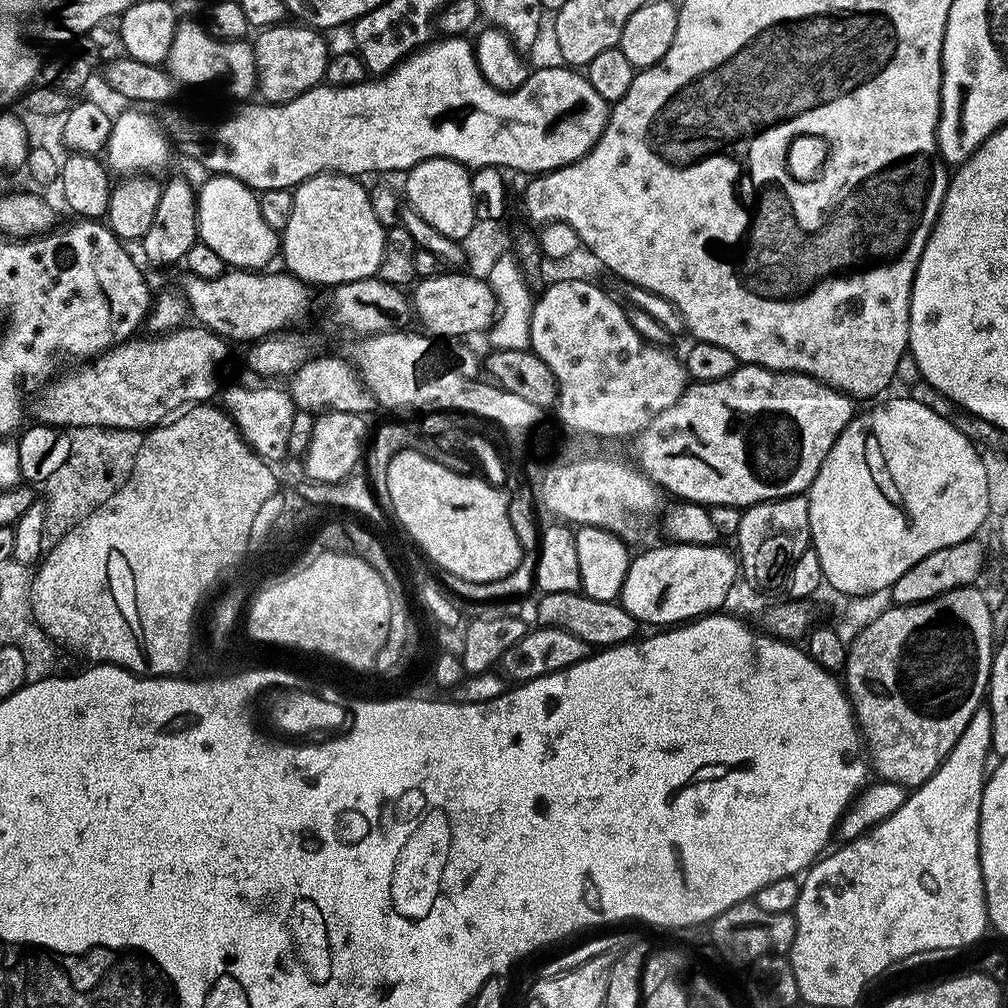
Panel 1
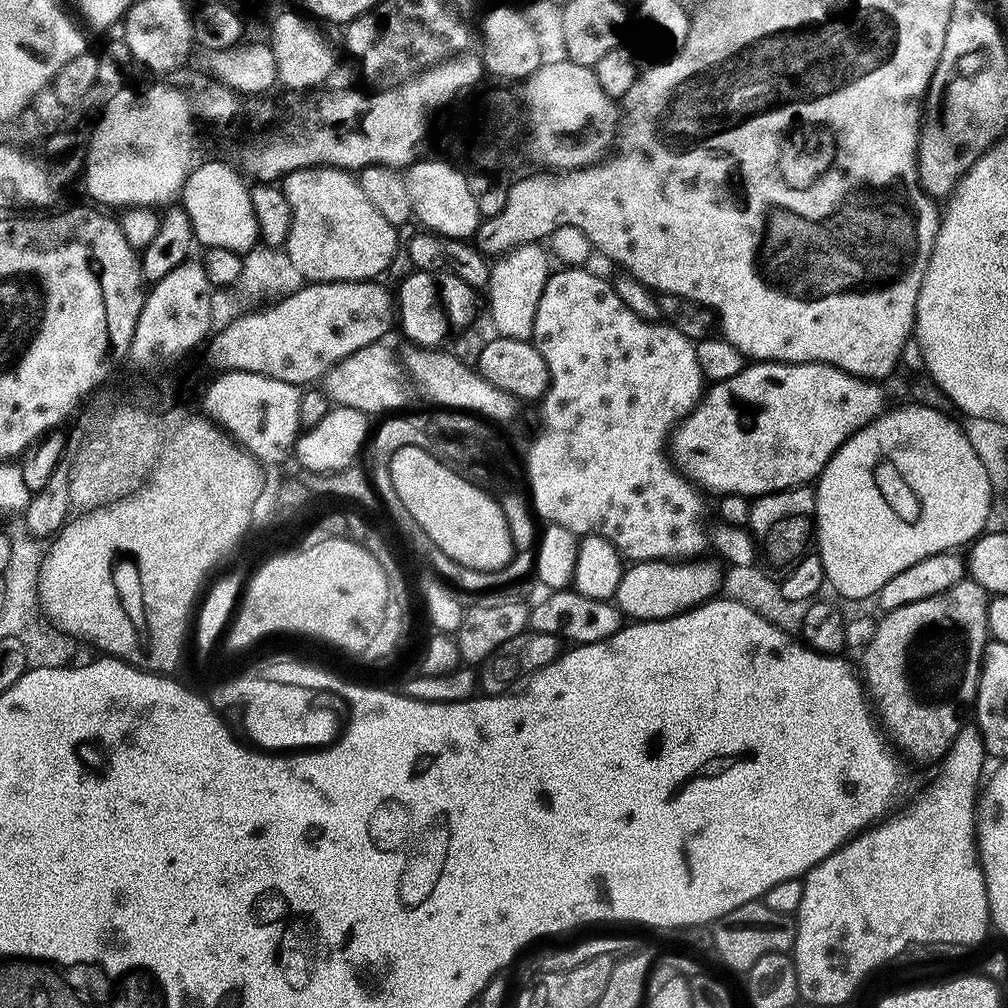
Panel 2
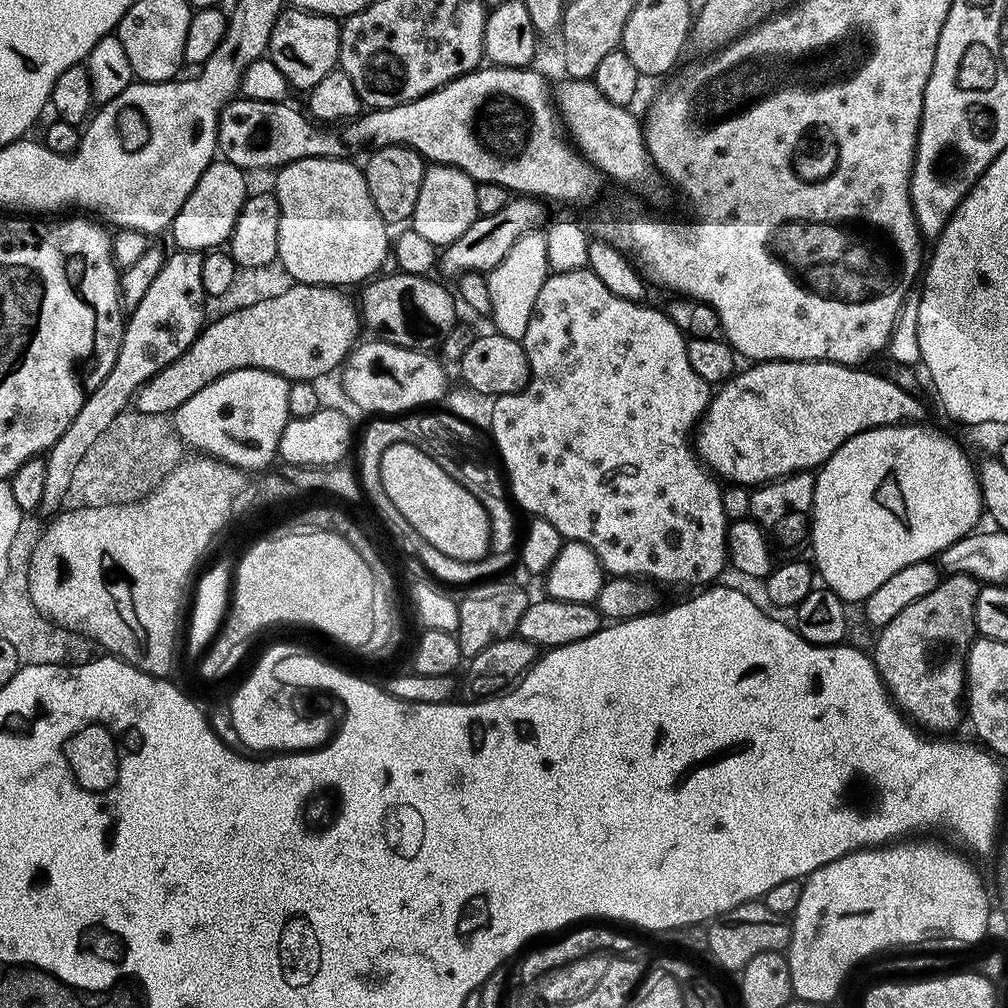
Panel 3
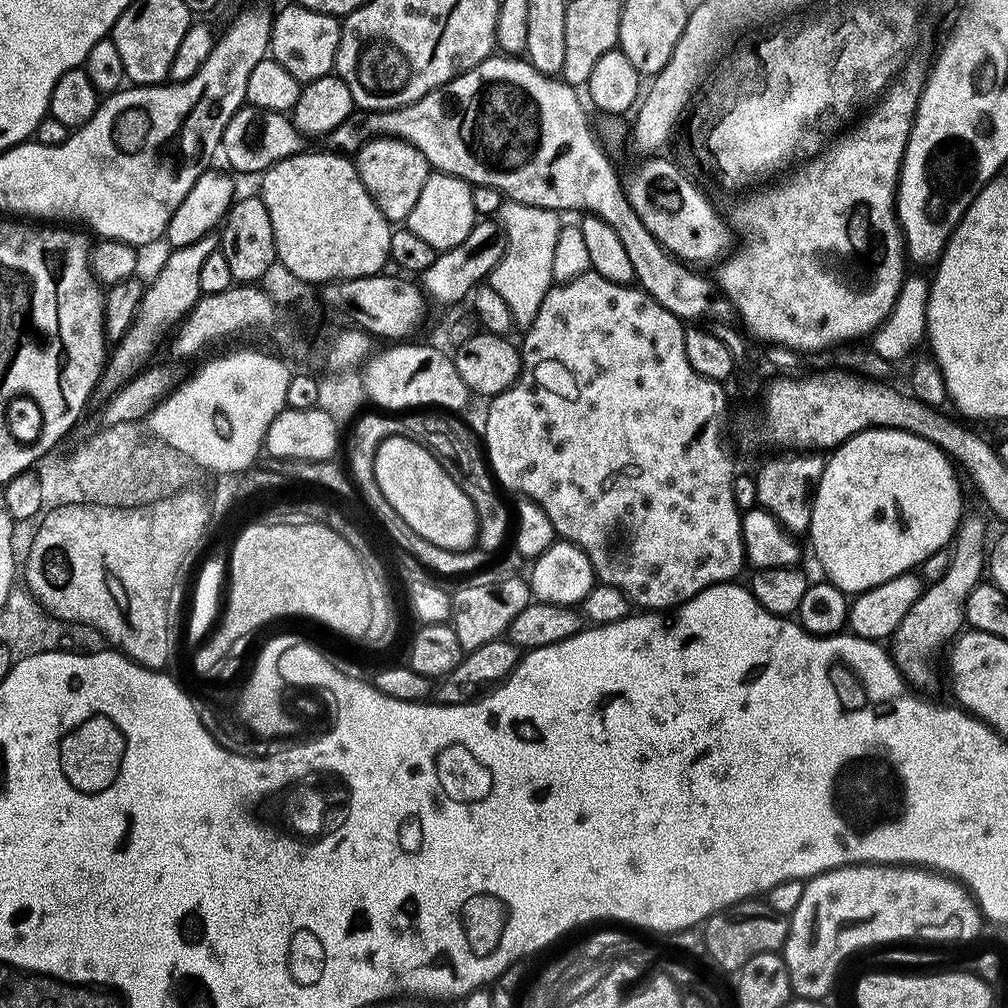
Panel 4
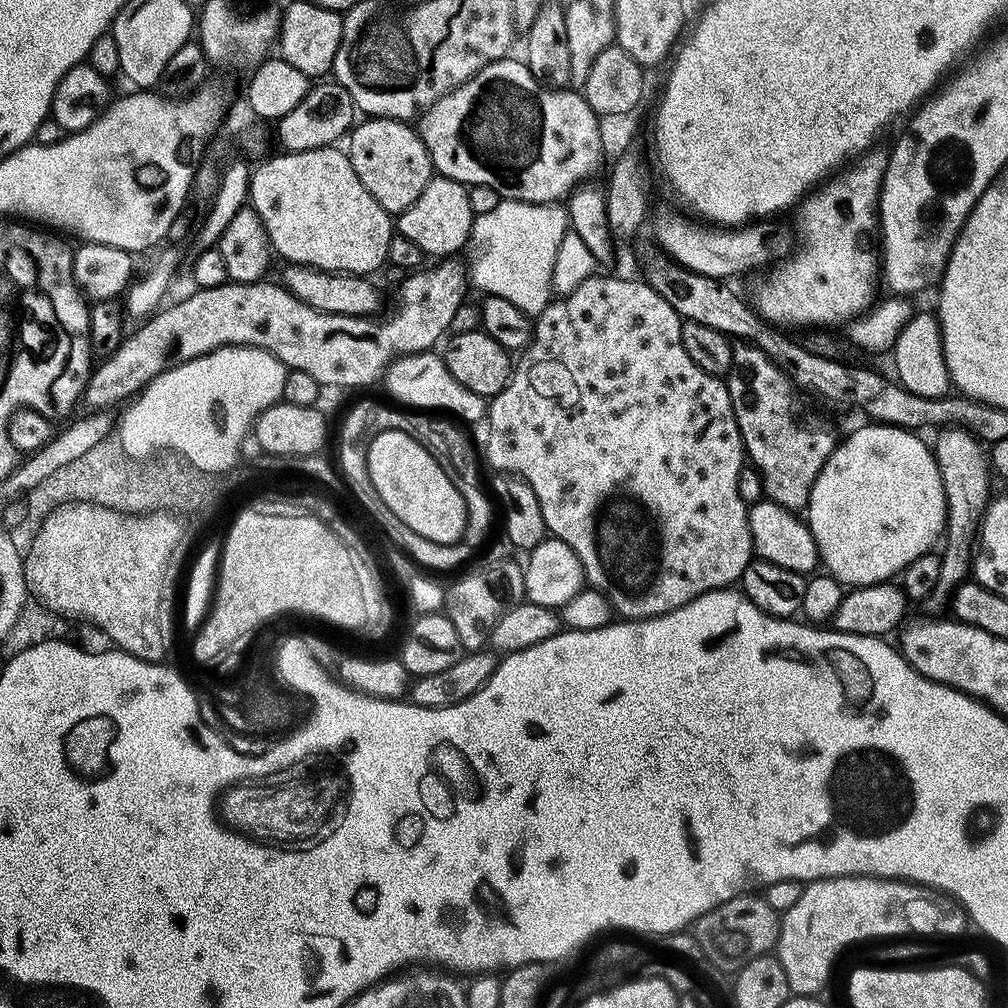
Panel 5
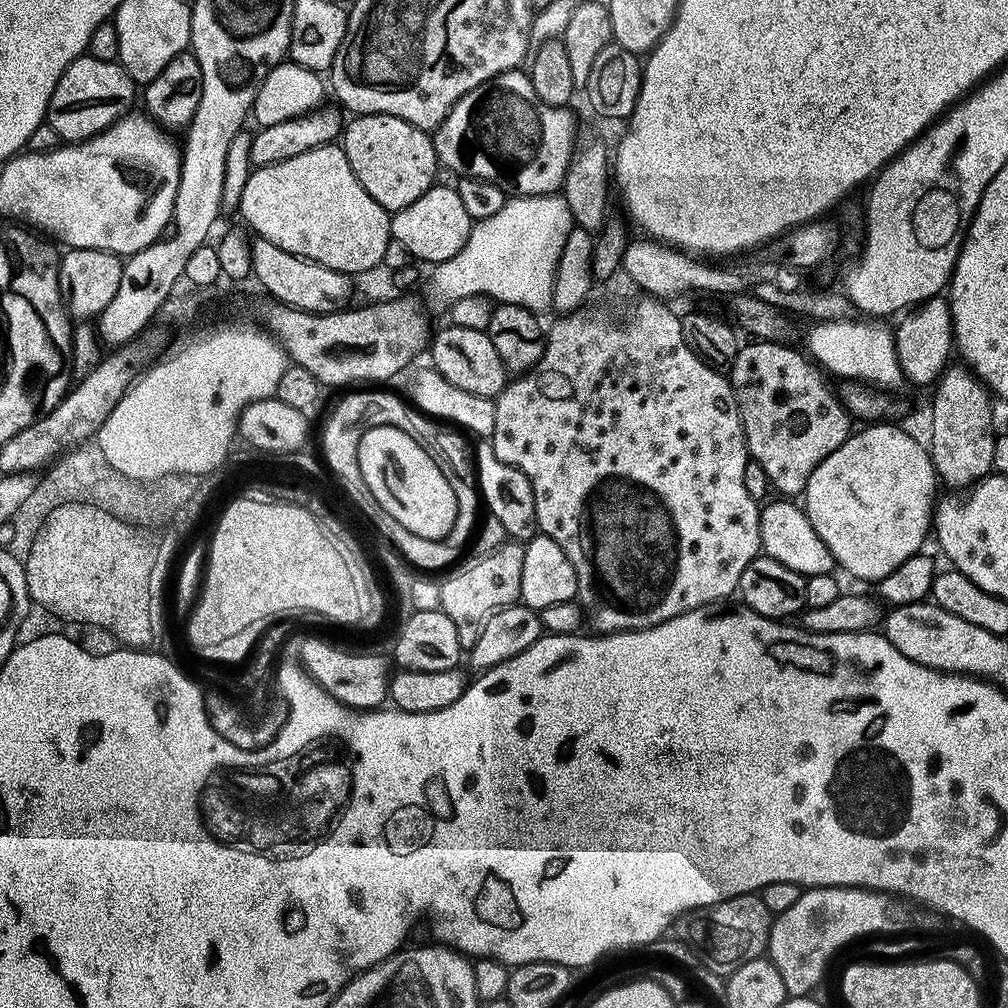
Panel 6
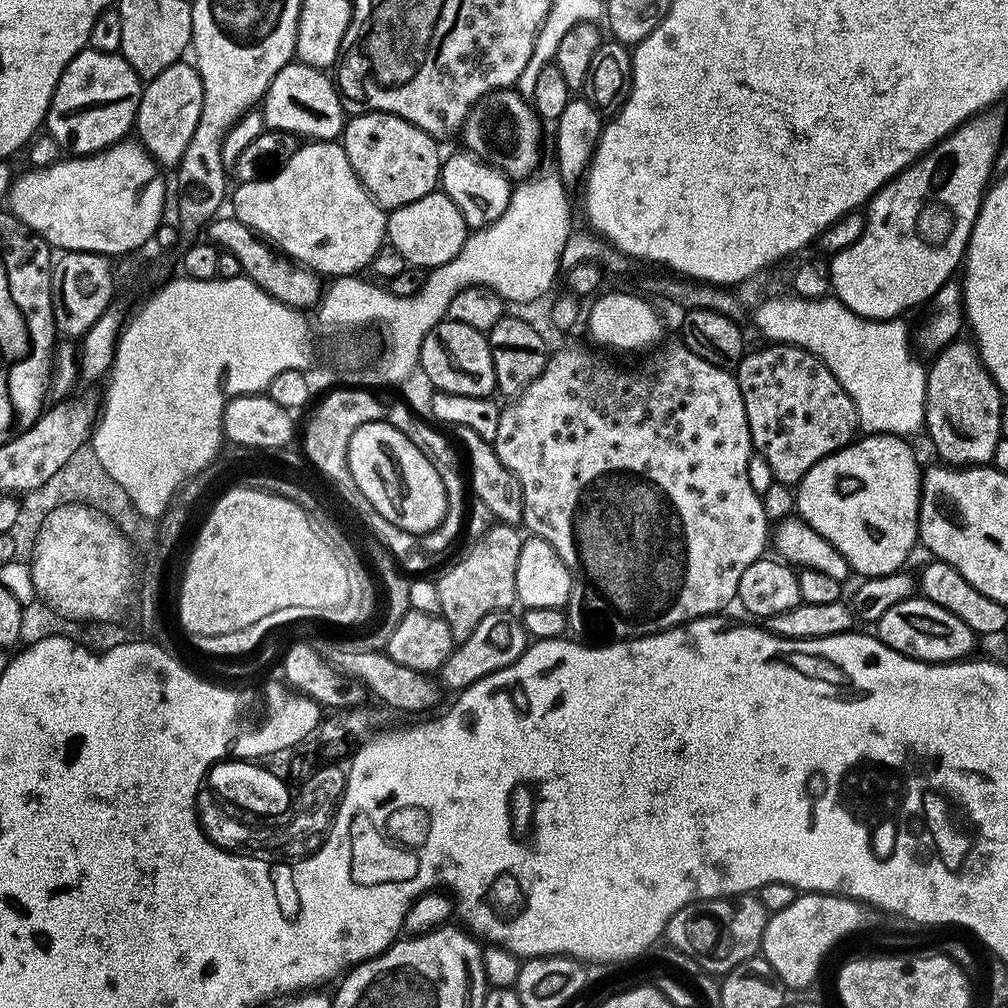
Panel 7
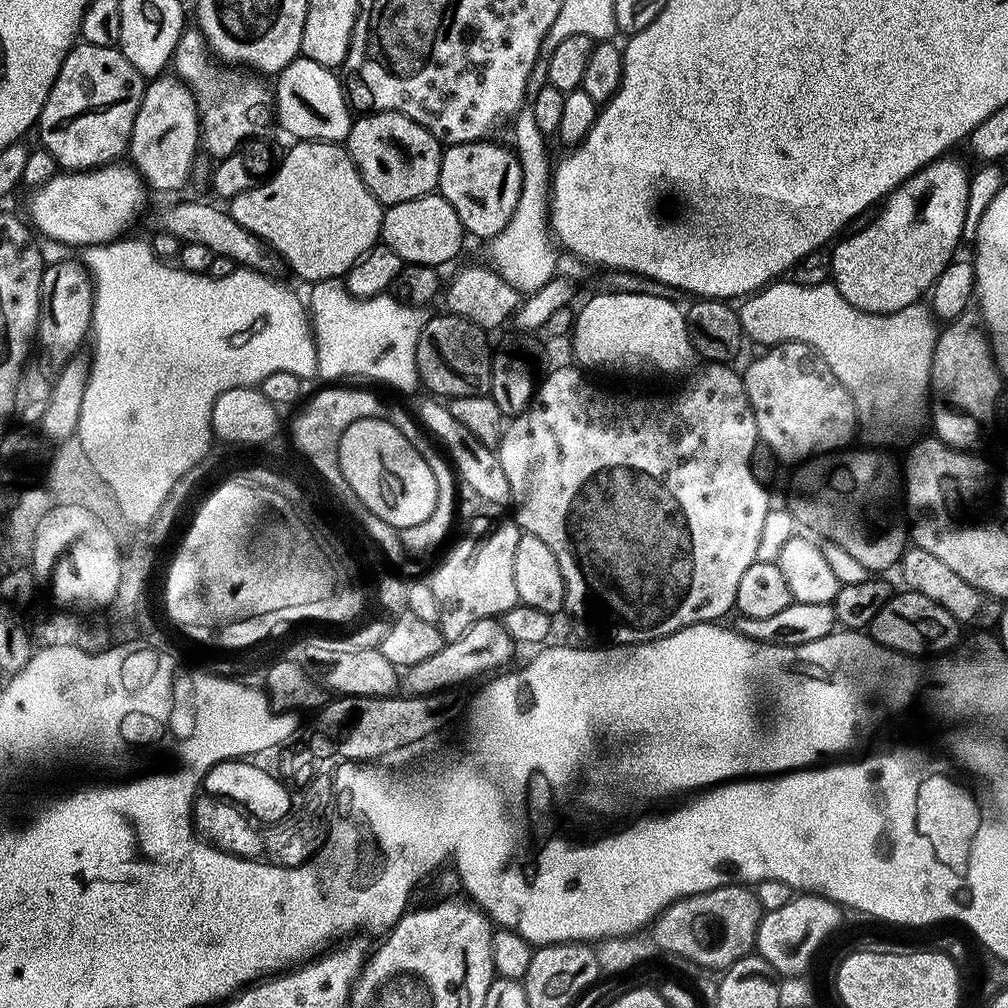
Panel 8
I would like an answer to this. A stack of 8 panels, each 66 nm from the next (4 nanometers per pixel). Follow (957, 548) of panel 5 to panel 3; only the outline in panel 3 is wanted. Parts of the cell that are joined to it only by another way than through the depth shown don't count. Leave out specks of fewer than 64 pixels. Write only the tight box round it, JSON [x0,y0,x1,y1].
[874,575,981,734]

